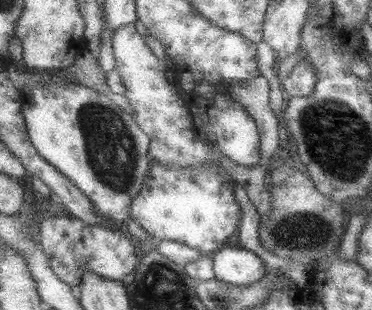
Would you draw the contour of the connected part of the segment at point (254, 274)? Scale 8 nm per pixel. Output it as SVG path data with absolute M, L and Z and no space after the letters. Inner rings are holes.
M227 245L212 254L215 275L219 280L238 286L248 286L261 281L267 274L265 260L255 251L239 245Z

